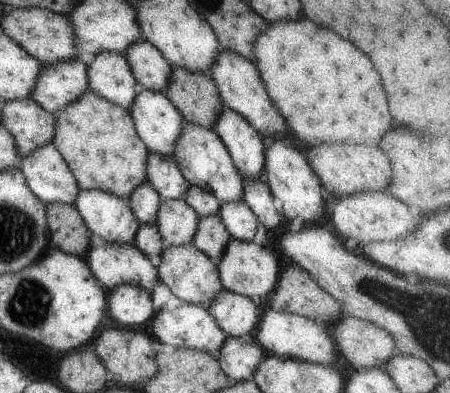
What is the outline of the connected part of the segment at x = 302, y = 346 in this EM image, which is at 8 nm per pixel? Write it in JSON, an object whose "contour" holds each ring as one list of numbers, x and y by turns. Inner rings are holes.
{"contour":[[273,309,264,312,256,324,254,335,257,343,266,352,276,354,276,356,284,356,284,358,296,358,296,360,306,360,306,362,314,362,314,364,331,366,336,362,339,355,329,328,292,313]]}

